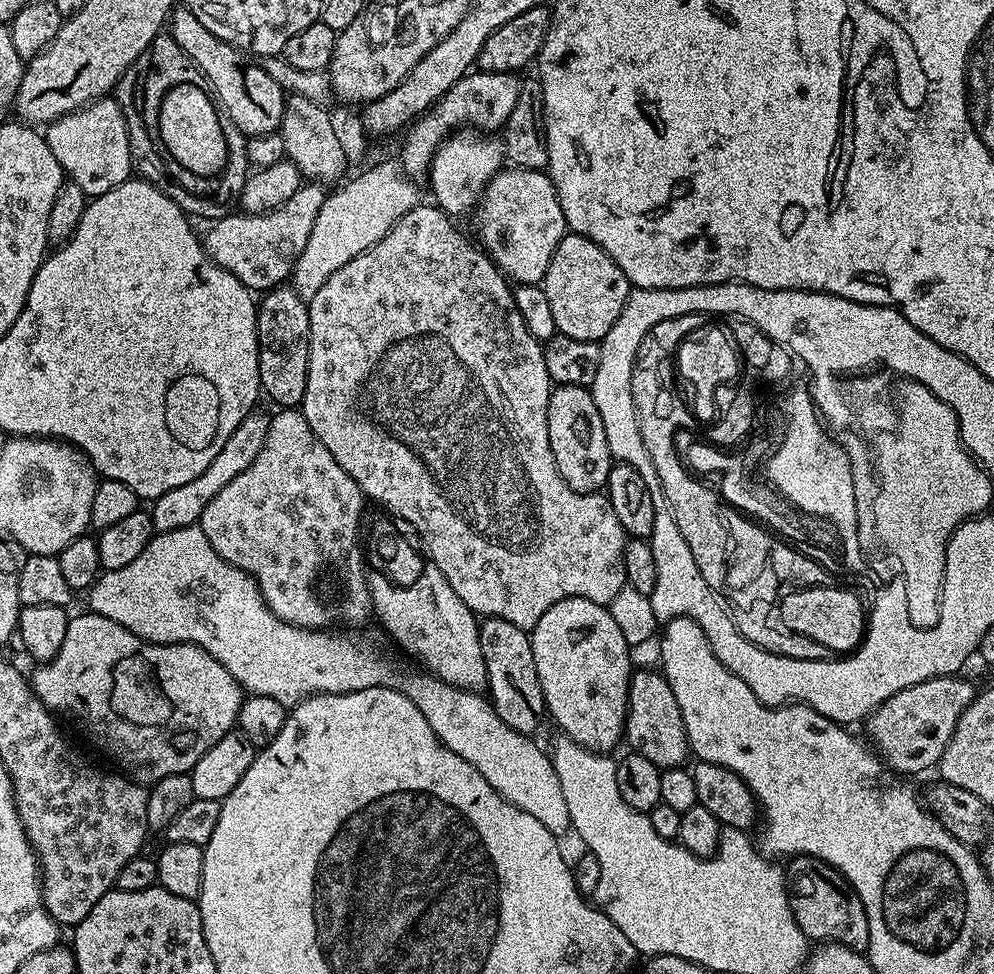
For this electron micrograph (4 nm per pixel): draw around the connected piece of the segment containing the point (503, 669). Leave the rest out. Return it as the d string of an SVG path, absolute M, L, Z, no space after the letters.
M489 616L479 621L482 654L486 662L488 675L487 695L492 701L494 710L510 730L525 734L535 733L540 724L540 716L532 705L532 696L524 689L524 684L538 685L538 670L534 666L534 650L531 635L525 629L514 626L502 618Z

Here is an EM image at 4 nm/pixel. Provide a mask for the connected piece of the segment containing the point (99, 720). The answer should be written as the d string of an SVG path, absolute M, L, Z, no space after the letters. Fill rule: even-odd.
M91 610L85 611L85 613L85 616L73 615L69 619L66 626L66 638L62 642L62 650L58 650L58 654L52 660L41 663L37 667L40 669L36 673L31 673L30 683L36 697L48 707L49 712L57 717L69 716L70 719L77 720L92 735L93 742L110 759L117 760L125 768L123 771L141 786L151 786L157 780L166 778L170 774L191 773L198 758L202 758L202 754L206 754L206 750L210 750L210 746L214 746L214 742L218 742L218 738L222 738L237 727L236 719L240 713L240 704L246 699L240 684L230 674L230 670L226 670L226 666L222 666L222 662L215 660L209 652L202 650L196 644L150 644L139 640L130 630L118 626L118 622L110 622L110 618L102 618L97 612Z

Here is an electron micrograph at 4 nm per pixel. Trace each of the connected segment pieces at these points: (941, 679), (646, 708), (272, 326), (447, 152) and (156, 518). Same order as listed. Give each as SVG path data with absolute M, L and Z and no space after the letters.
M963 675L939 676L930 678L926 682L918 682L906 690L898 690L882 706L872 711L872 715L866 721L868 727L867 739L874 745L875 751L881 760L897 774L909 774L908 772L924 772L927 768L935 769L940 763L942 754L954 734L954 726L958 726L958 718L970 706L970 702L977 694L977 685L974 686L968 680L963 680Z
M644 668L641 670L633 671L632 681L628 687L628 717L624 723L624 734L626 737L626 744L629 744L627 747L633 752L642 754L642 758L650 758L650 762L654 762L657 768L663 770L666 768L678 768L685 763L684 759L689 759L690 749L688 747L688 739L686 738L686 726L682 722L682 710L678 706L678 698L674 698L674 690L670 690L670 682L666 682L663 671L655 670L656 672L651 672L650 669Z
M290 286L267 289L256 305L256 337L258 338L258 374L265 397L269 396L281 409L303 405L308 369L310 318L307 303Z
M460 130L448 137L434 154L428 170L427 183L432 183L435 203L443 212L459 218L463 212L471 213L480 203L484 188L506 164L504 145L499 139L475 130Z
M254 410L249 416L242 418L238 430L234 430L234 434L230 434L230 438L226 438L226 446L222 446L218 458L214 458L214 462L210 462L210 466L206 466L206 470L202 470L202 474L198 474L198 478L186 482L186 486L166 490L166 494L162 494L154 501L150 508L150 515L153 529L156 532L193 527L199 521L202 510L206 510L206 506L210 506L214 494L218 494L218 490L222 490L222 486L234 482L234 478L238 478L238 474L242 474L242 470L246 470L246 466L250 466L250 462L254 462L254 458L258 458L258 450L262 450L262 446L266 442L270 419L269 413L260 411Z

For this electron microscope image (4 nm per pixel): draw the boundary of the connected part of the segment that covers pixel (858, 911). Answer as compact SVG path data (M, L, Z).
M794 856L786 864L788 901L794 922L812 942L845 944L863 953L870 942L870 926L866 910L848 879L836 868L813 856Z

